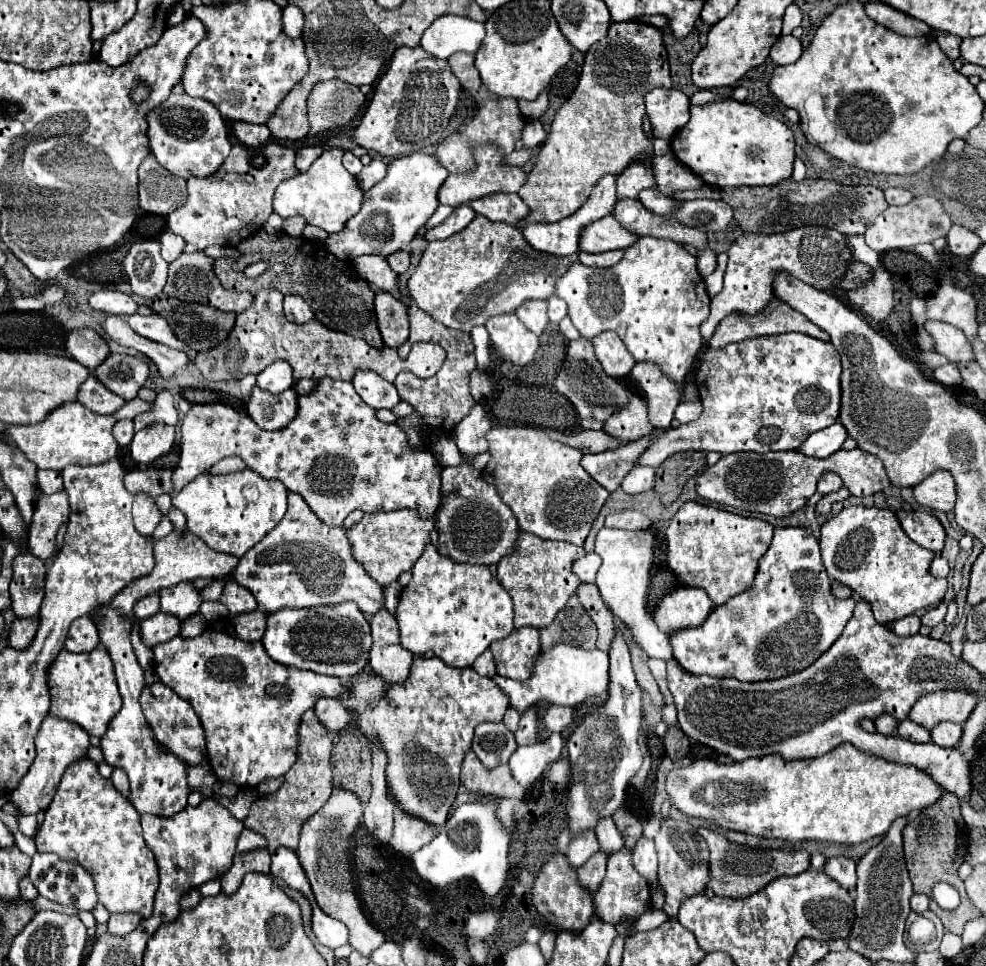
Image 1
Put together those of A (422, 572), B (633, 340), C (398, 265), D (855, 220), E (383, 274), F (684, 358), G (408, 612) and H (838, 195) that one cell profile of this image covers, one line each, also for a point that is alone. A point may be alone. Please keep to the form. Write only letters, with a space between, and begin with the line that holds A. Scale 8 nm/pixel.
A G
B F
C
D H
E

